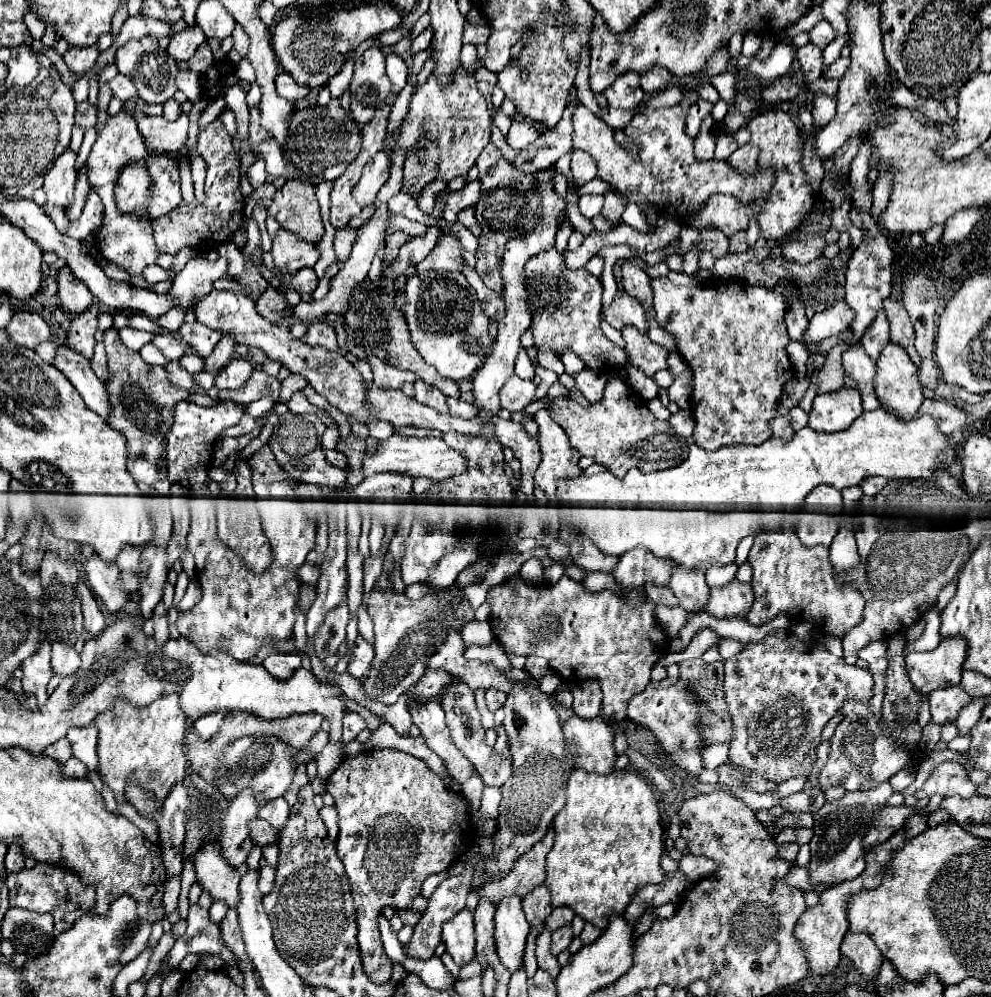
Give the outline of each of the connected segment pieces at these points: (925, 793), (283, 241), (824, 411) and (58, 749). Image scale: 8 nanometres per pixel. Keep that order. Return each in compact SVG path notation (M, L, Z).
M939 765L927 783L917 791L917 797L931 797L931 795L941 795L941 797L973 797L975 795L975 785L969 781L965 769L961 765Z
M279 229L277 237L273 239L271 255L281 273L295 273L303 267L313 267L319 259L319 251L313 243L307 243L285 229Z
M843 387L839 391L817 395L809 411L809 427L815 431L835 433L847 429L863 413L857 389Z
M65 737L59 739L59 741L53 743L51 747L47 747L47 749L43 751L43 755L45 755L45 757L51 757L51 759L55 759L55 761L59 761L59 763L65 763L65 761L71 757L69 741L67 741Z

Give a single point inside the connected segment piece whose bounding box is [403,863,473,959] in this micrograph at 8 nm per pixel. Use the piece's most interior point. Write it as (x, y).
(449, 898)

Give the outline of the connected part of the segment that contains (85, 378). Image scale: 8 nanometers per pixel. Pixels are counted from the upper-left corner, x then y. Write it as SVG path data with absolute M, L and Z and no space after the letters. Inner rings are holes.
M65 345L57 347L53 365L73 383L73 387L81 393L85 405L101 415L103 419L109 415L109 399L105 391L105 383L97 379L93 373L89 359L83 359L83 355L77 355L77 351L71 351Z

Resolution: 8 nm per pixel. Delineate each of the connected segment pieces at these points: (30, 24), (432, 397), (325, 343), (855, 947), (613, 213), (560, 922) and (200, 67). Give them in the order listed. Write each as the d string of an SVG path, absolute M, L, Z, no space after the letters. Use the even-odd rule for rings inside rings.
M27 13L24 17L24 22L27 25L29 32L31 33L34 40L41 40L45 33L46 26L41 19L34 13Z
M415 379L415 399L419 401L419 403L423 403L423 405L429 405L429 407L433 407L433 409L437 409L437 411L447 411L447 397L437 389L437 387L433 387L433 385L429 385L429 383L425 383L423 379Z
M325 321L311 323L309 329L307 329L307 335L303 337L303 341L307 341L309 345L327 347L329 351L337 351L337 333L335 333L335 329L333 329L329 323L325 323Z
M849 931L843 939L841 953L849 957L869 981L875 979L881 965L881 951L875 947L875 941L871 939L871 935Z
M607 191L601 215L605 215L605 219L611 225L617 225L617 223L621 223L621 215L623 215L625 207L627 207L627 199L623 195L619 195L617 191Z
M553 907L551 915L547 917L547 927L549 927L551 931L555 931L555 929L563 927L565 923L571 923L573 915L575 915L575 913L571 911L571 907Z
M203 43L203 45L199 47L199 51L189 59L191 71L195 71L195 73L199 73L199 75L205 75L207 69L213 67L213 65L215 65L215 59L213 59L213 53L211 53L211 49L209 49L207 43Z

